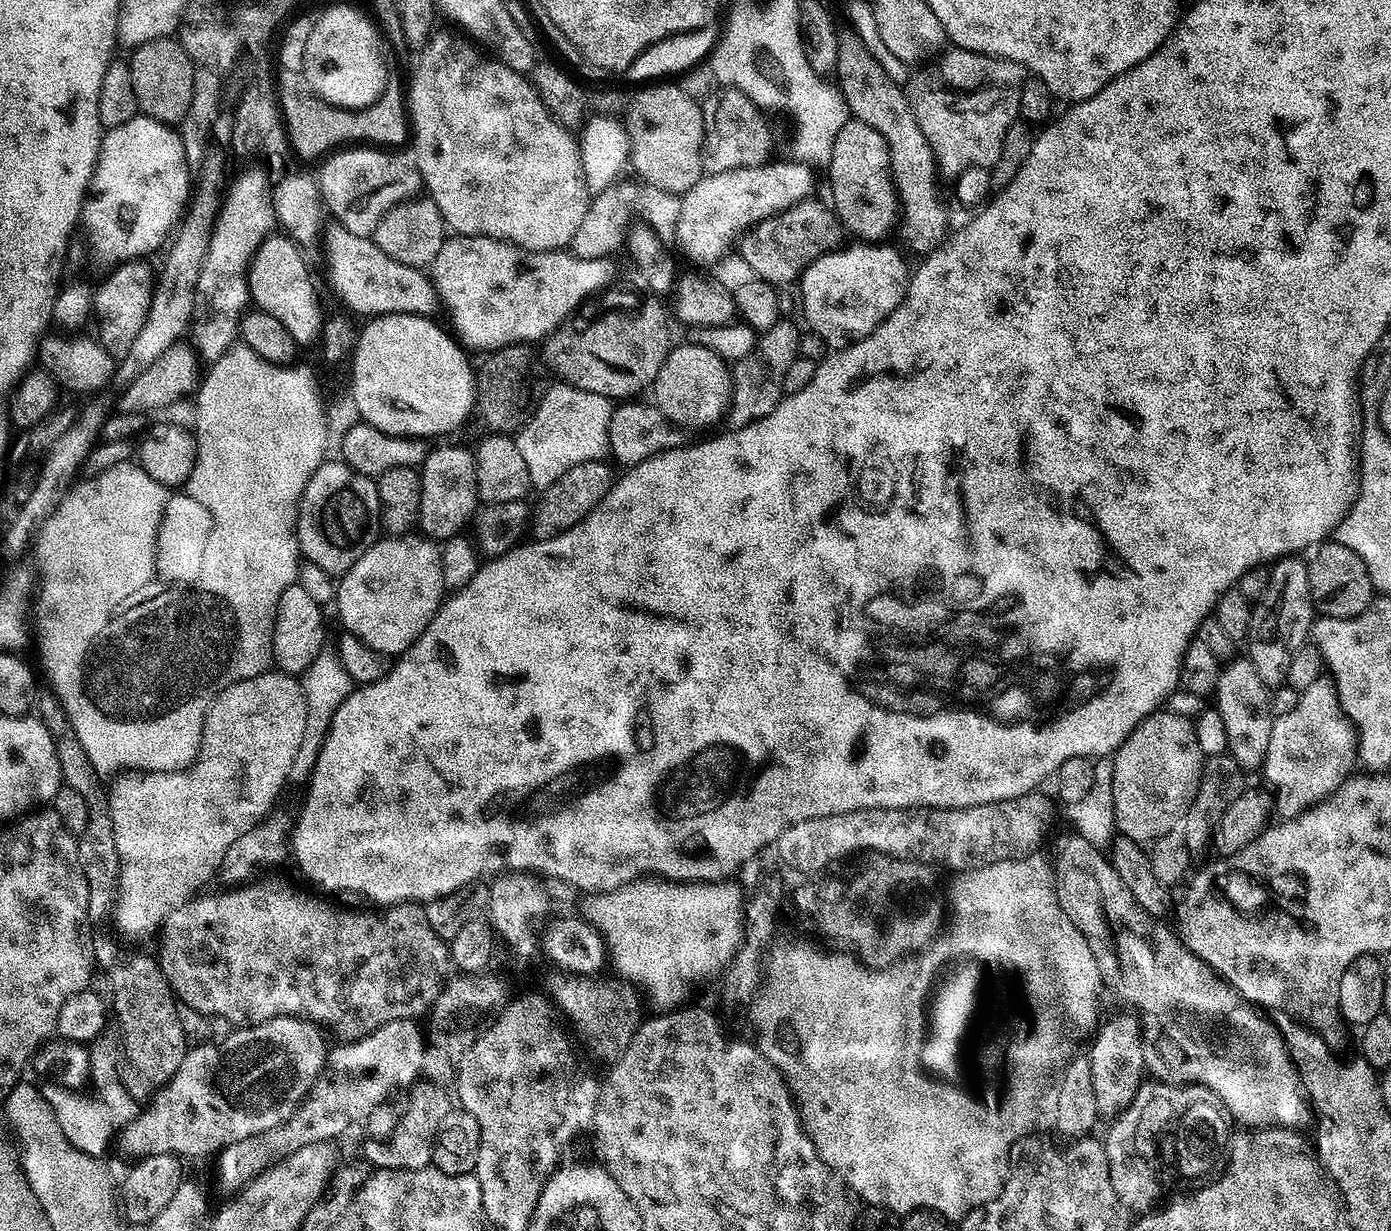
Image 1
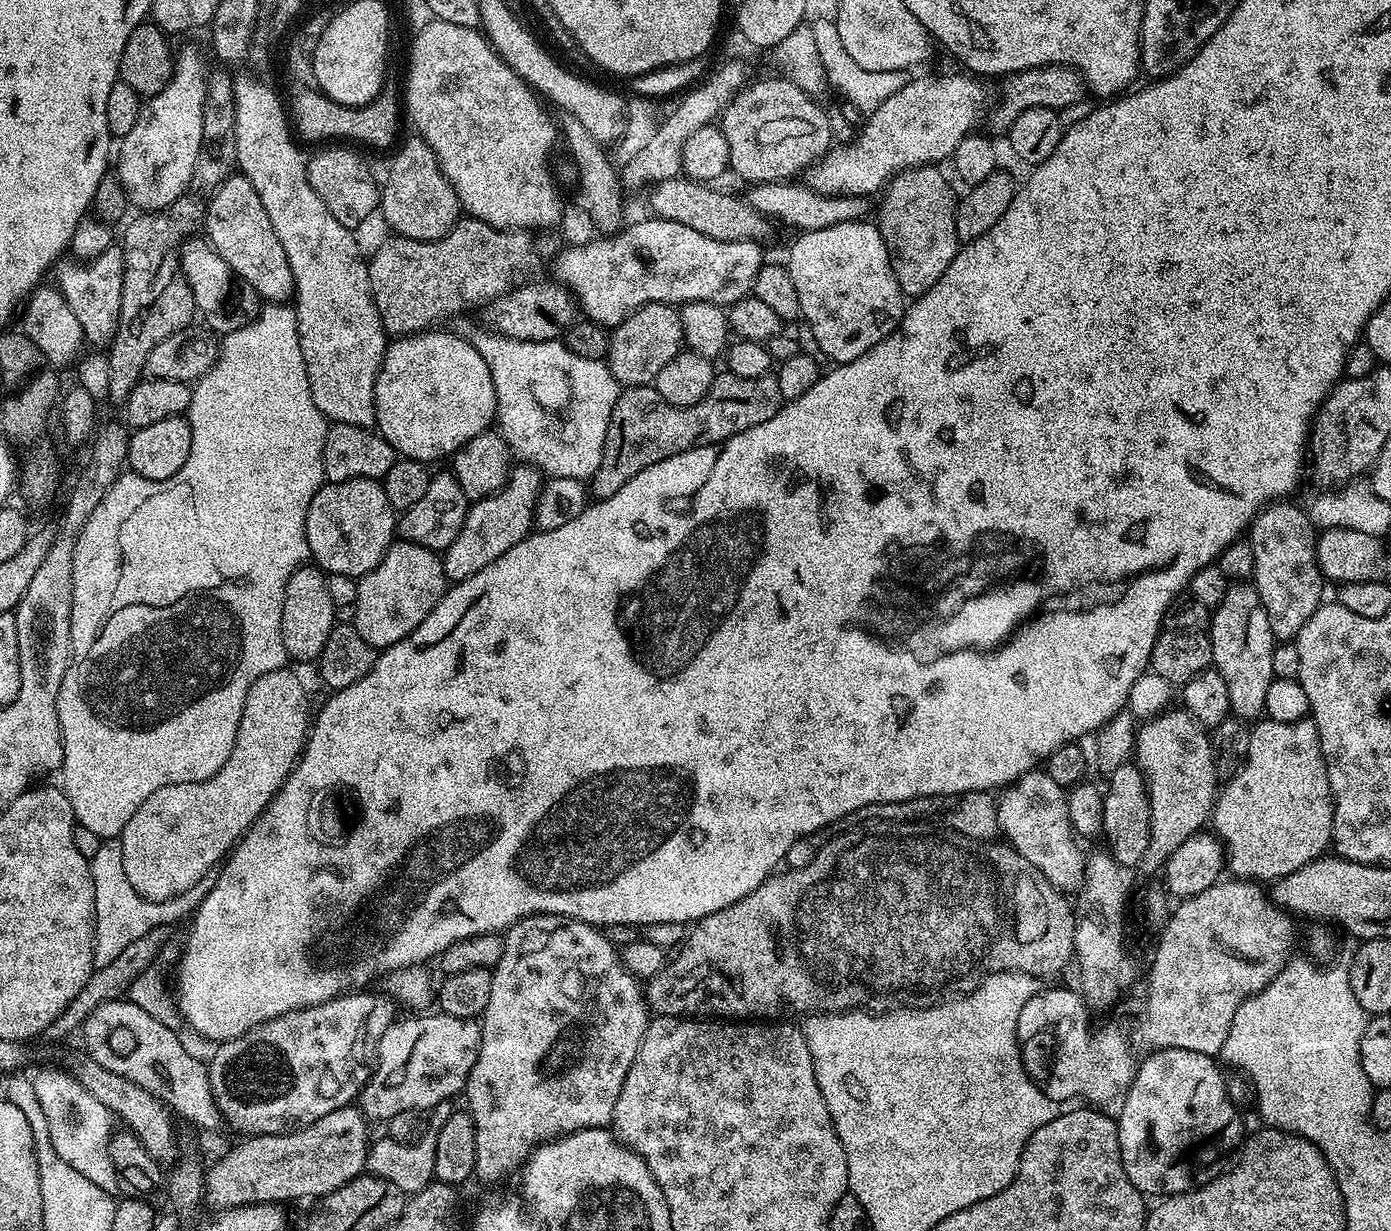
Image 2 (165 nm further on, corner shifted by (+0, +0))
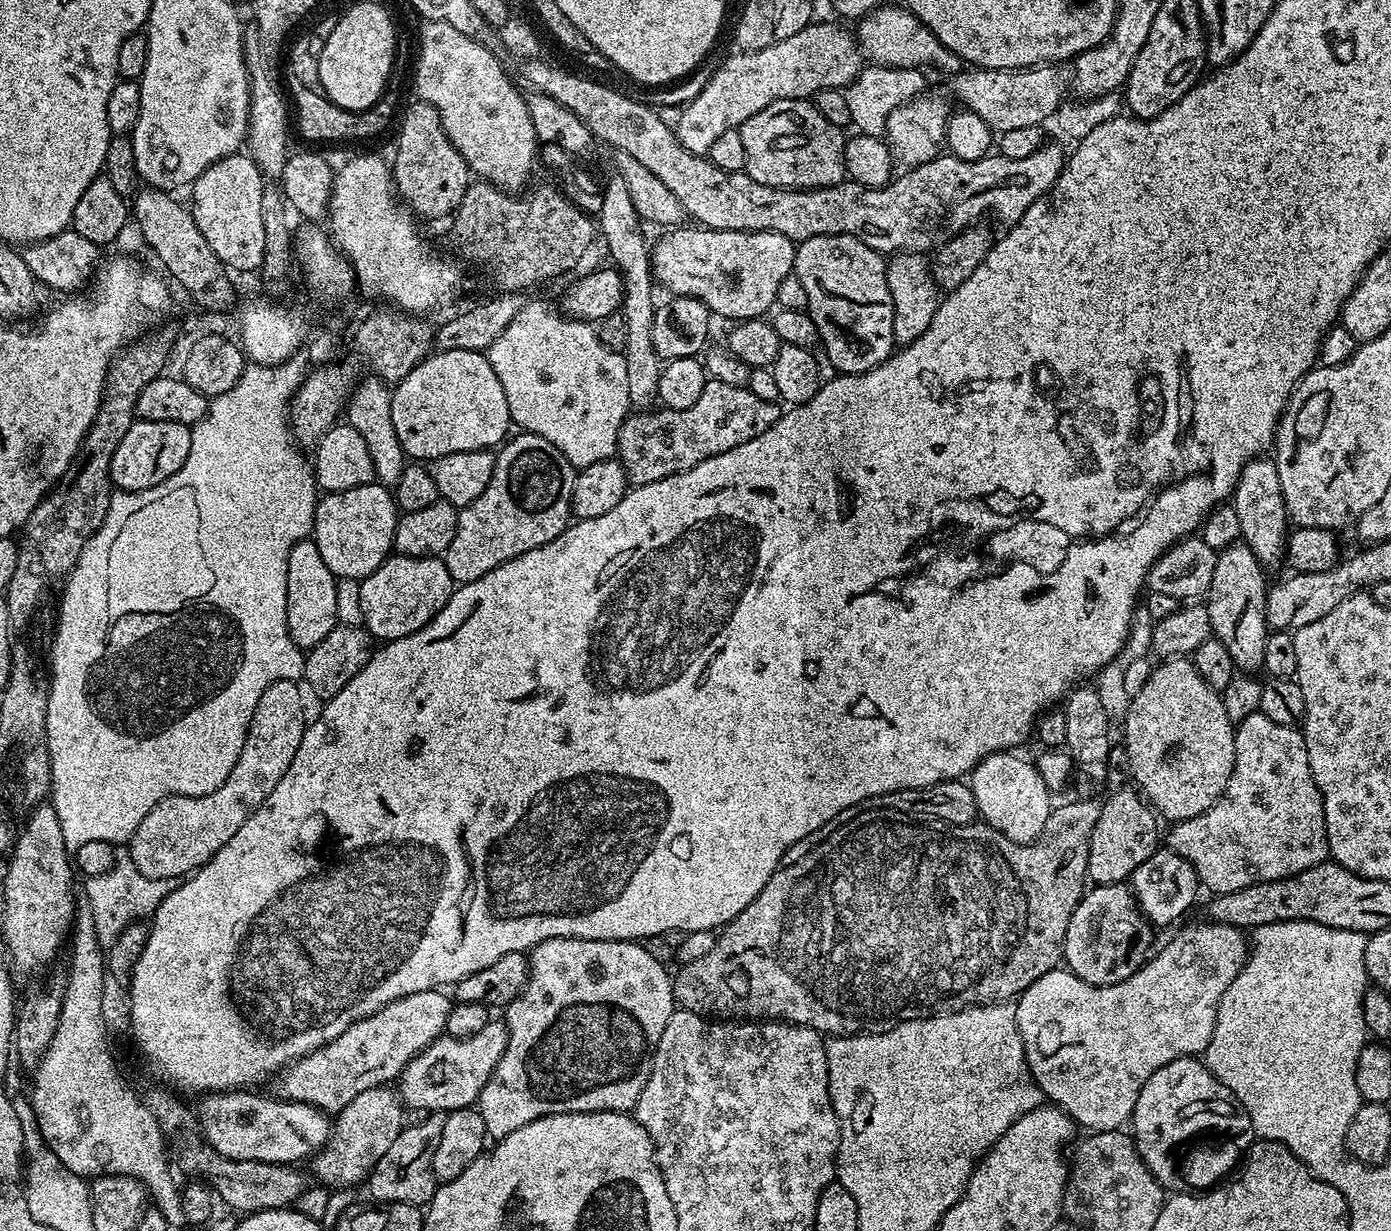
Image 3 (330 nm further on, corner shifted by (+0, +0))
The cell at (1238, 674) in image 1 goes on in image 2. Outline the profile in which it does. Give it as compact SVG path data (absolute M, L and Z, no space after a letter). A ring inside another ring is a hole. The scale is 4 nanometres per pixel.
M1236 582L1226 590L1226 598L1212 614L1210 639L1214 671L1222 674L1222 682L1226 682L1231 715L1245 722L1259 721L1264 716L1266 690L1274 679L1274 637L1270 630L1270 618L1266 618L1260 596L1251 583Z

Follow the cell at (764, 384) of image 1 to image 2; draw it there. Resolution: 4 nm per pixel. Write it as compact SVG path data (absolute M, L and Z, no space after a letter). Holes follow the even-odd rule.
M727 370L721 373L713 379L712 388L704 399L685 408L666 402L654 386L625 387L606 430L602 462L590 481L591 495L593 492L596 500L610 498L610 494L622 490L638 470L646 470L646 466L654 466L654 462L662 462L662 458L682 454L691 448L705 448L707 444L719 446L734 434L774 418L786 402L782 390L778 390L775 375L738 378Z

